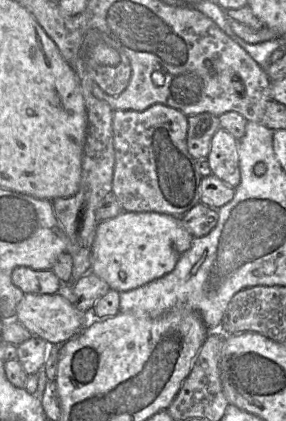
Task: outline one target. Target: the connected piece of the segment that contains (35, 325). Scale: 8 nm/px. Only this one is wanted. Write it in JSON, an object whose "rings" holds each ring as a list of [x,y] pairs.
{"rings":[[[61,293],[25,294],[17,306],[16,318],[28,331],[51,344],[63,344],[88,327],[95,319],[77,309]]]}

